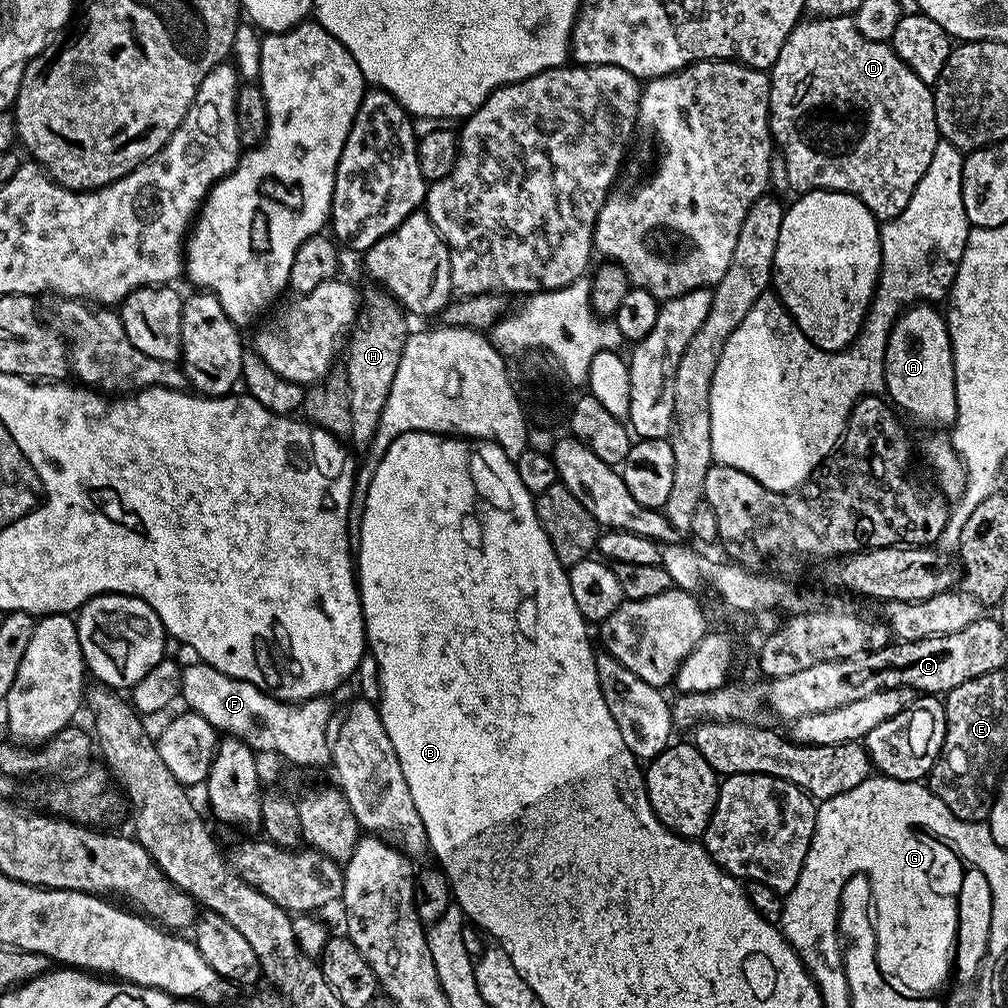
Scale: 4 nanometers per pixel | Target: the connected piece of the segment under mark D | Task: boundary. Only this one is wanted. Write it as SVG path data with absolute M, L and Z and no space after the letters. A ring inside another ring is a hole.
M852 16L808 18L797 24L795 30L786 38L778 58L772 63L770 79L772 85L770 86L768 125L772 131L775 147L786 166L788 188L791 191L794 190L793 193L845 192L858 198L880 222L893 220L895 216L902 214L902 210L906 210L906 202L910 202L922 174L926 174L926 166L930 166L930 158L934 158L934 146L939 144L941 139L936 125L933 89L926 82L922 82L922 78L918 78L918 74L914 74L914 70L910 70L902 62L902 58L898 58L891 43L874 42L870 38L862 38L862 34L858 34L858 26Z

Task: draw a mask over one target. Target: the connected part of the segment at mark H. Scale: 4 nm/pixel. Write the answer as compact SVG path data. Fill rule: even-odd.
M380 292L370 293L368 300L366 296L368 313L365 316L363 313L362 316L364 328L357 327L346 344L346 356L348 352L346 379L350 398L350 430L347 439L352 440L353 449L360 448L359 450L367 450L371 439L374 438L375 430L379 428L379 418L383 406L386 405L387 395L390 394L399 359L402 358L405 339L410 332L410 327L408 328L407 322L404 321L406 319L404 309L391 296Z

